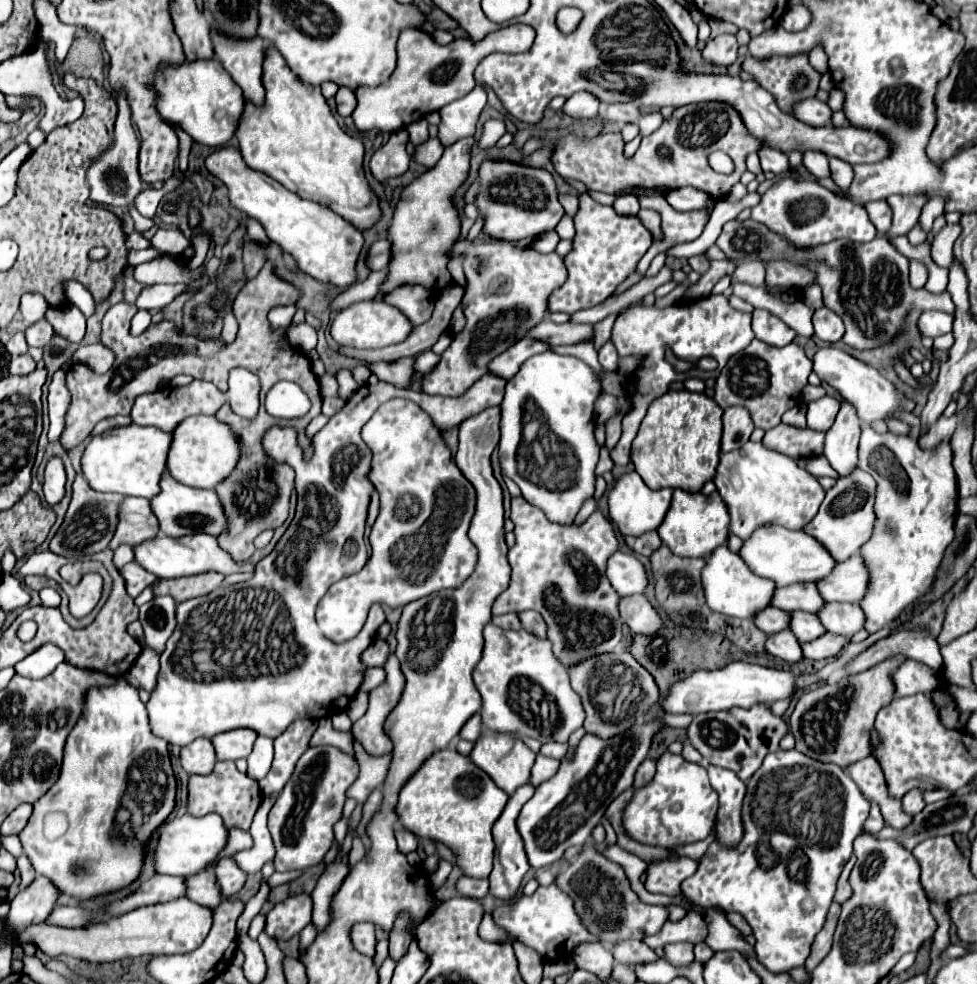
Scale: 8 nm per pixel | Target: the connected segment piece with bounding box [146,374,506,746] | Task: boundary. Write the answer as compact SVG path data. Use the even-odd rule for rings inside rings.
M484 374L474 386L468 388L468 392L466 392L464 396L456 396L456 398L428 396L428 394L416 392L416 390L400 390L400 388L394 388L392 384L388 384L388 382L382 382L382 380L380 380L376 386L362 386L362 388L358 388L358 392L346 402L346 406L344 406L336 416L332 416L332 418L328 420L328 424L312 438L312 450L314 450L312 458L310 458L310 460L302 460L302 462L296 466L298 510L296 510L296 516L294 516L290 528L284 532L284 536L282 536L282 538L278 540L278 544L276 544L276 546L282 546L282 548L294 548L294 550L298 550L298 552L294 552L294 556L296 556L294 574L288 574L288 570L284 570L284 568L278 564L280 554L284 552L284 554L292 556L292 550L286 552L286 550L274 548L266 558L262 558L262 560L256 564L256 572L254 572L254 576L252 576L248 582L232 584L232 586L228 586L228 588L220 586L218 590L214 590L214 592L210 592L210 594L206 594L206 596L192 598L192 600L184 600L184 602L178 604L178 608L176 608L176 630L174 630L172 636L168 638L166 650L164 650L162 656L160 656L158 682L156 682L156 688L152 690L150 700L148 700L148 704L146 704L148 716L150 716L150 728L152 728L154 736L166 740L168 744L176 744L176 746L186 746L186 744L190 744L190 742L196 740L196 738L212 738L212 736L216 736L216 734L220 734L220 732L234 730L234 728L252 728L252 730L256 730L256 732L262 734L262 736L276 738L276 736L280 736L280 734L288 728L290 722L294 722L294 720L298 720L298 718L320 720L320 718L324 718L324 716L332 716L334 712L344 710L344 708L348 706L350 698L358 692L358 688L360 688L360 684L362 684L362 680L364 680L366 666L362 664L360 654L368 648L368 644L370 644L370 642L374 640L374 636L376 636L378 626L386 620L386 618L384 618L384 610L380 608L380 604L372 604L370 614L368 614L368 620L366 620L364 628L360 630L360 634L354 636L354 638L348 640L348 642L334 644L334 642L330 642L328 638L322 638L322 632L318 630L316 618L314 618L316 604L318 604L320 598L326 594L326 590L334 584L334 580L342 580L344 576L350 576L350 574L354 574L356 570L362 570L362 566L364 566L366 560L368 560L366 546L364 546L364 524L366 524L366 516L368 516L370 496L374 494L376 488L372 488L372 482L368 480L368 472L370 472L370 468L372 468L372 450L370 450L370 448L364 444L364 440L360 438L360 430L362 430L362 426L372 418L372 414L378 410L380 404L384 404L384 402L388 402L388 400L392 400L392 398L408 398L408 400L412 400L414 404L418 404L424 412L428 412L428 416L432 418L434 426L436 426L440 432L446 432L446 430L450 430L450 428L454 428L454 426L460 426L464 420L468 420L468 416L476 416L478 412L482 412L482 410L488 408L488 406L498 406L498 404L502 402L502 398L504 398L504 386L506 386L506 380L496 378L496 376L490 376L490 374ZM264 666L268 666L268 668L270 668L270 666L278 666L278 672L276 672L276 674L270 674L270 672L264 670Z

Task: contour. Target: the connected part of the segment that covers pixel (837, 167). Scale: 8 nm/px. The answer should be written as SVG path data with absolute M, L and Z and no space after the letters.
M832 158L830 160L830 178L834 180L834 184L838 188L848 188L848 184L852 182L852 166L838 160L838 158Z

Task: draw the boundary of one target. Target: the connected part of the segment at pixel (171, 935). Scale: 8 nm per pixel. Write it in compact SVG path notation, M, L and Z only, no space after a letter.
M176 898L152 906L136 908L124 916L110 918L108 922L90 924L86 928L62 928L48 922L30 924L16 936L16 946L34 944L46 956L70 956L86 962L116 962L138 956L160 956L160 954L186 954L196 950L212 928L212 910L192 900Z

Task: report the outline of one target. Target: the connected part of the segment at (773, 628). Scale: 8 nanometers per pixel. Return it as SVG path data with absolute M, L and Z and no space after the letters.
M770 606L770 608L760 610L754 616L754 626L760 628L762 632L766 632L766 634L774 634L774 632L786 630L788 628L788 620L790 620L788 612L782 612L782 610Z

